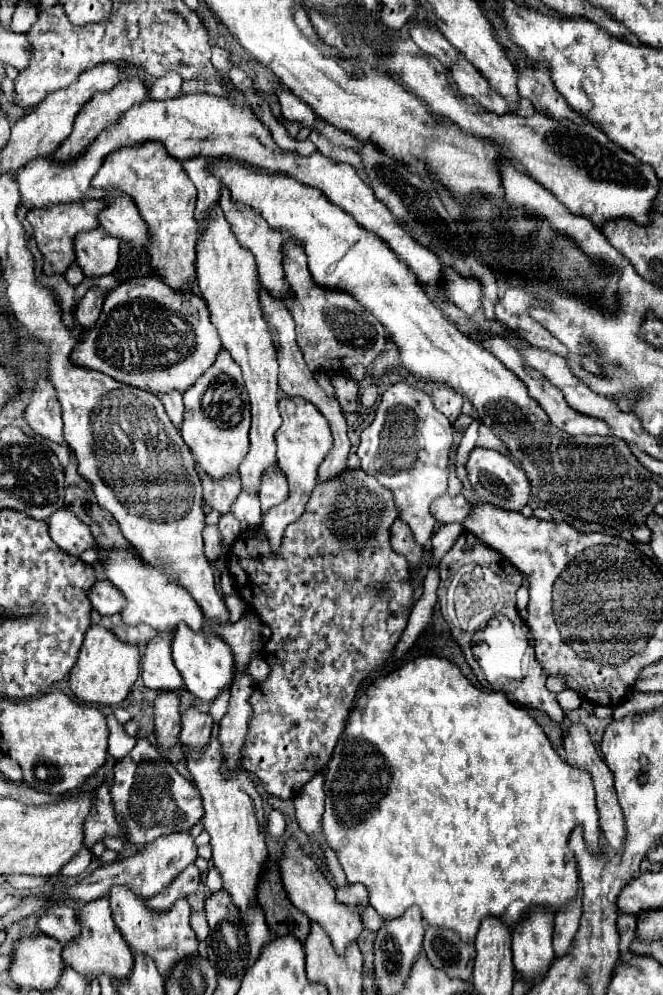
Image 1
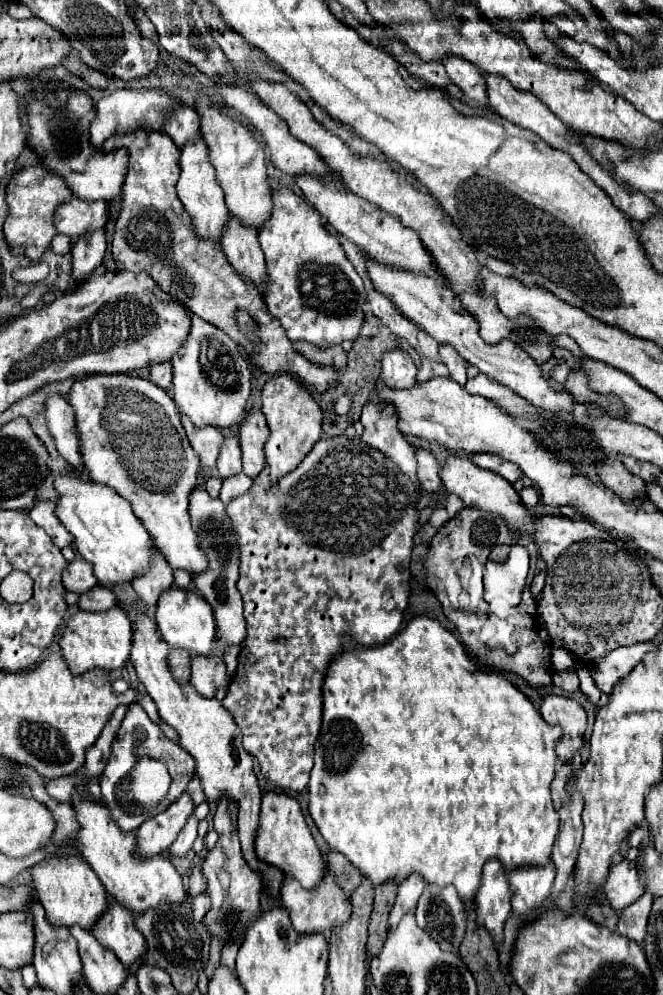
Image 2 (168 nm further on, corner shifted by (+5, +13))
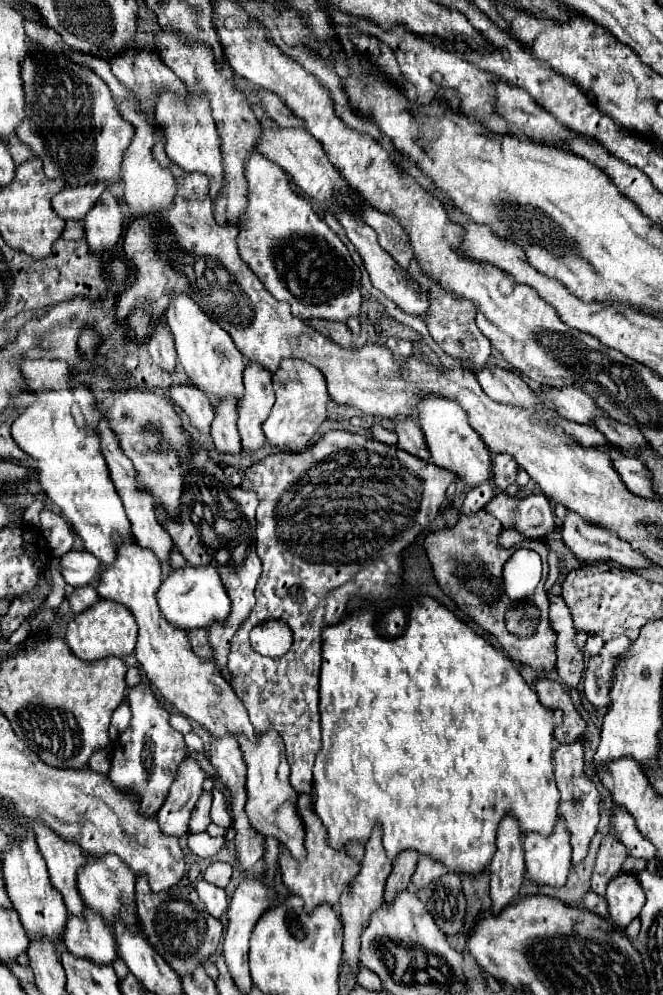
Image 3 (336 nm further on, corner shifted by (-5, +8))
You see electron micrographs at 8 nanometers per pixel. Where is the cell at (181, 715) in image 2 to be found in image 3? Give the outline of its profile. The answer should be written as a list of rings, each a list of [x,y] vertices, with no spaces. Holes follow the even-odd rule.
[[[128,541],[118,545],[116,561],[102,571],[98,593],[108,601],[128,607],[136,617],[138,643],[134,655],[138,659],[138,667],[144,671],[150,685],[162,695],[162,699],[168,705],[172,705],[184,717],[196,721],[214,739],[222,739],[226,735],[232,737],[244,735],[246,739],[256,743],[256,733],[248,721],[248,713],[242,701],[236,697],[232,687],[222,679],[222,675],[214,669],[214,661],[198,659],[190,649],[186,631],[180,631],[166,623],[166,619],[162,619],[156,599],[160,583],[162,569],[152,551],[140,547],[134,541]]]

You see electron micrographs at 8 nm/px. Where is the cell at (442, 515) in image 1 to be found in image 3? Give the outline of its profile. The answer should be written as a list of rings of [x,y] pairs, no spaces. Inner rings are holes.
[[[404,421],[396,423],[396,433],[398,433],[398,447],[402,451],[410,451],[410,455],[418,455],[424,463],[430,463],[430,453],[426,447],[426,439],[422,435],[422,429],[418,427],[418,421]]]

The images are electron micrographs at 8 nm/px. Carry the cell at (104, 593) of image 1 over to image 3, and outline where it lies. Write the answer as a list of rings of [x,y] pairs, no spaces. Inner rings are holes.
[[[68,551],[60,561],[60,571],[68,585],[86,587],[102,571],[102,563],[88,551]]]

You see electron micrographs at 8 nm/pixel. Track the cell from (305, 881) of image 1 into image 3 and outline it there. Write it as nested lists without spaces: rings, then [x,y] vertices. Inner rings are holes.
[[[276,731],[268,735],[260,735],[256,743],[250,743],[248,739],[240,737],[238,739],[240,749],[244,753],[244,763],[248,767],[246,775],[246,815],[252,825],[252,831],[264,837],[274,837],[280,841],[296,861],[306,859],[306,849],[304,849],[304,839],[306,839],[306,827],[302,823],[302,817],[298,815],[298,793],[290,787],[288,775],[290,767],[286,761],[286,751],[284,743],[278,737]]]

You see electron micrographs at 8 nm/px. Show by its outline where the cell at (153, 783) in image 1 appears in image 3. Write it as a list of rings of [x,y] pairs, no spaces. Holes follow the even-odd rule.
[[[146,683],[130,689],[128,703],[132,709],[132,719],[126,731],[116,739],[108,777],[120,791],[136,797],[140,793],[142,815],[154,817],[164,803],[166,793],[162,791],[166,791],[170,783],[178,777],[178,767],[188,757],[190,749],[184,743],[184,735],[168,725],[168,711],[156,701],[152,689]]]

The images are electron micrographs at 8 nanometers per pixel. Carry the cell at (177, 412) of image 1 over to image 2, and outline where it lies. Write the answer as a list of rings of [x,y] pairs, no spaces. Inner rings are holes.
[[[158,362],[150,366],[150,380],[154,384],[158,384],[160,388],[168,390],[168,386],[172,384],[172,366],[170,362]]]

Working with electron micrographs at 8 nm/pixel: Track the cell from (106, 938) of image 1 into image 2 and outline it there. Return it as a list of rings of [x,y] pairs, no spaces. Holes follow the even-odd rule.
[[[70,852],[52,854],[52,856],[44,858],[44,862],[32,866],[30,870],[32,870],[32,882],[36,888],[38,900],[46,908],[46,916],[54,926],[70,928],[70,926],[78,924],[84,930],[90,930],[94,926],[94,922],[98,920],[98,916],[108,906],[108,894],[106,894],[104,886],[100,884],[98,876],[76,854],[70,854]]]

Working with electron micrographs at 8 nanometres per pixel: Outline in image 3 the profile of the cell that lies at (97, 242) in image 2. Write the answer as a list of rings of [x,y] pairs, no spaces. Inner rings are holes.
[[[108,189],[96,205],[98,207],[94,207],[84,219],[84,231],[90,253],[102,255],[112,251],[122,239],[122,213],[118,201]]]

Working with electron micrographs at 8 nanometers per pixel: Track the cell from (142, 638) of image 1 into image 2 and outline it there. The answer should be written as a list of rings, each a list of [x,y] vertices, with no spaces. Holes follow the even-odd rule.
[[[96,586],[94,590],[80,594],[78,606],[80,606],[80,610],[86,610],[86,612],[104,612],[104,610],[114,608],[116,600],[118,600],[118,596],[110,588]]]

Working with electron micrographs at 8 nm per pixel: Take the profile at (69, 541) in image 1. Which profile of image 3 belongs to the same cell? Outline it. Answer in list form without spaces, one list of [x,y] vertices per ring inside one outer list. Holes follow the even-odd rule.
[[[44,509],[40,513],[40,533],[48,541],[54,555],[64,555],[72,549],[74,535],[70,525],[50,509]]]

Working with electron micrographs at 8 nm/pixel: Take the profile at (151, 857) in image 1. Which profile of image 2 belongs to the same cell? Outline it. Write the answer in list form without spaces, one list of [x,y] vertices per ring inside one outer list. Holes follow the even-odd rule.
[[[182,792],[164,812],[152,816],[146,820],[138,830],[138,852],[142,856],[162,854],[170,848],[170,844],[176,840],[178,832],[184,828],[188,814],[192,812],[194,802],[190,792]]]

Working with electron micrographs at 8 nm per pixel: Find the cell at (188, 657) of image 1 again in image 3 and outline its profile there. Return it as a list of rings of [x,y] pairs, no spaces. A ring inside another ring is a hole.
[[[186,565],[184,569],[174,569],[158,589],[158,605],[164,619],[170,625],[180,627],[182,631],[192,631],[194,627],[204,629],[212,627],[214,623],[226,625],[226,619],[230,615],[230,599],[214,565],[206,567]]]

